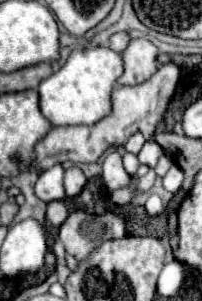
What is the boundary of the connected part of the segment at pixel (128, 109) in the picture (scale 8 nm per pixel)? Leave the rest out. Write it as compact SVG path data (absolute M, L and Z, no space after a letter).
M170 62L160 66L150 80L138 86L118 86L112 96L114 108L110 116L106 116L106 120L100 120L90 128L58 126L58 128L52 128L42 142L38 142L36 162L34 162L36 170L48 170L54 164L62 164L62 162L74 162L74 164L96 162L108 148L124 146L134 132L142 132L148 142L154 142L154 128L162 120L178 80L180 80L180 68Z

